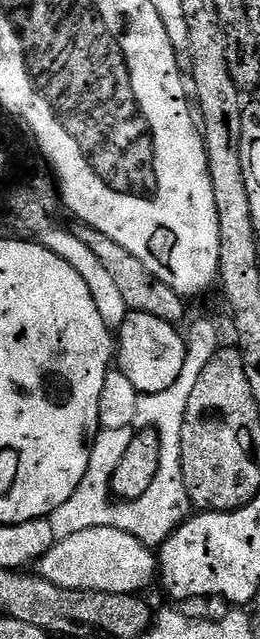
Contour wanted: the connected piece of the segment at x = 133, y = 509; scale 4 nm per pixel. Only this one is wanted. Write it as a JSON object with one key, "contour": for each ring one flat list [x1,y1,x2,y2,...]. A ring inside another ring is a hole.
{"contour":[[208,319,196,320,185,332,187,345,186,360,178,380,161,393,141,395,138,399,137,412,133,426,141,429,154,429,160,441,160,464,156,477,146,493,134,501,116,501,111,489,111,477,118,465,116,459,108,463,108,435,104,439,91,440,92,452,90,465,86,469,86,477,74,489,70,501,48,516,50,525,54,529,54,537,65,539,82,529,110,527,122,529,153,549,159,548,190,514,190,504,184,478,180,472,182,424,185,421,186,408,190,403,195,382,202,377,202,372,218,352,222,340,217,327]]}

